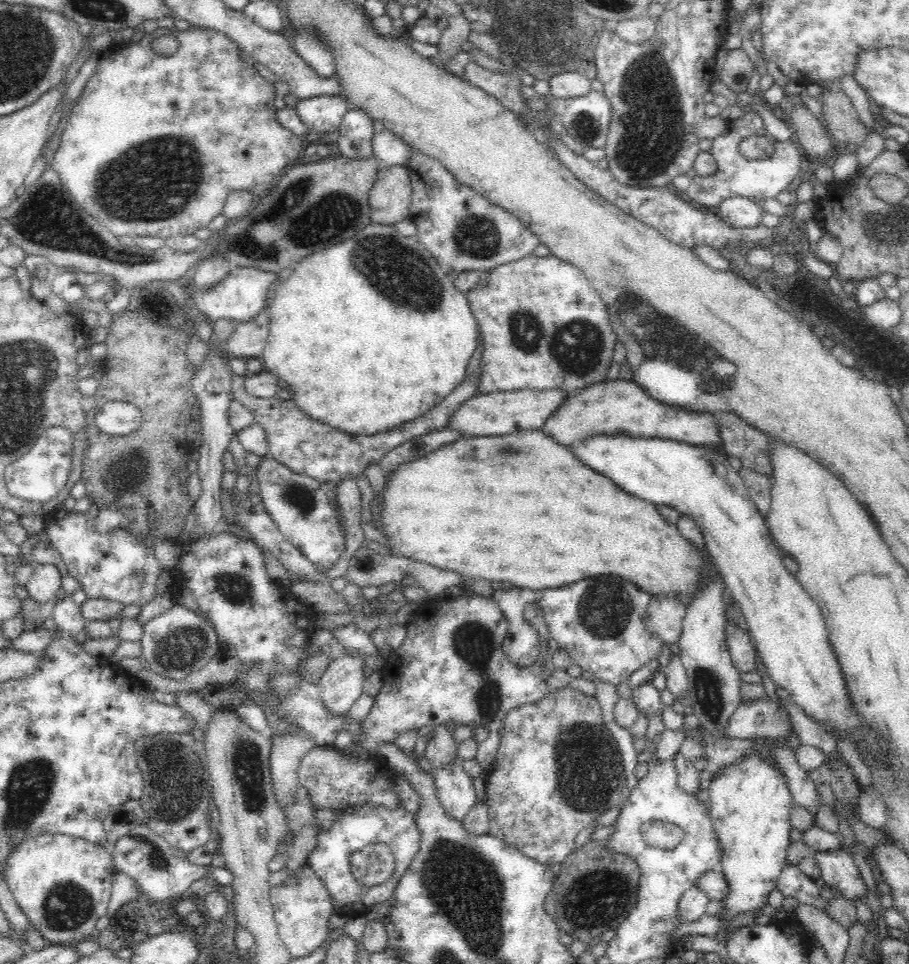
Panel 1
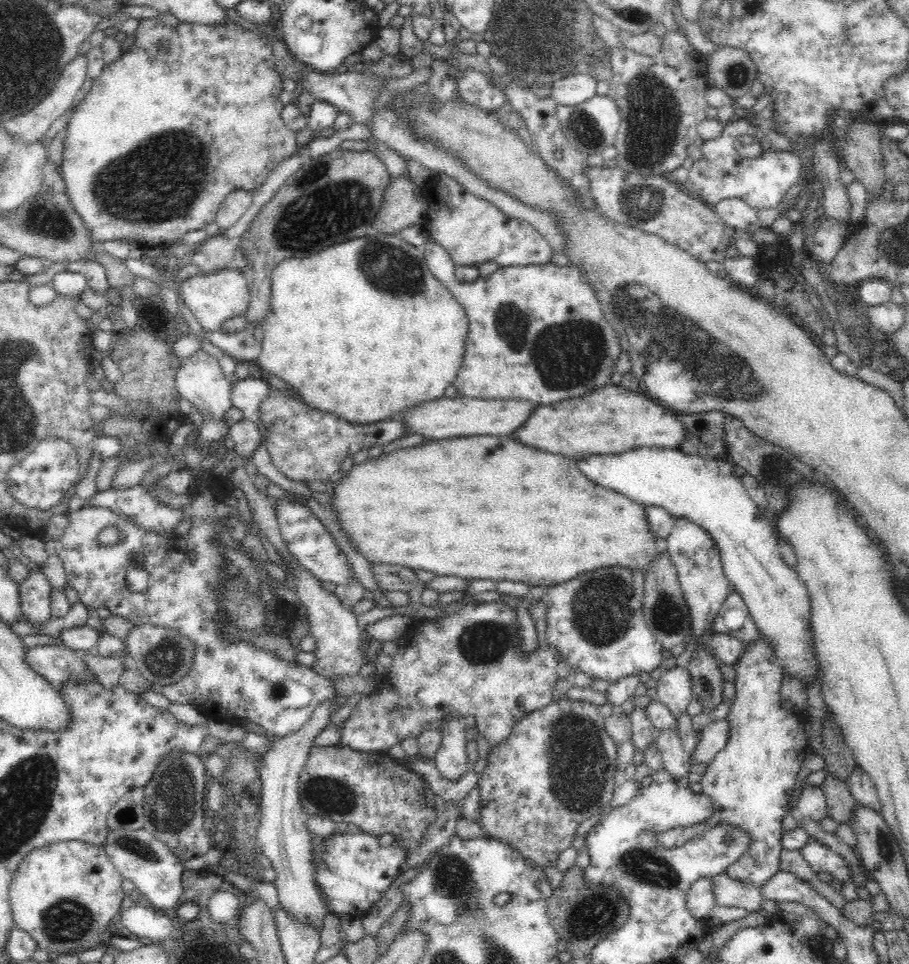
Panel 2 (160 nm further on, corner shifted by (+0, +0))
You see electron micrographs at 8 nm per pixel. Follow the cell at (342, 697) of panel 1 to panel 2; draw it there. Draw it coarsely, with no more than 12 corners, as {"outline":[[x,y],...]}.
{"outline":[[336,696],[257,761],[257,845],[279,906],[320,932],[298,772]]}

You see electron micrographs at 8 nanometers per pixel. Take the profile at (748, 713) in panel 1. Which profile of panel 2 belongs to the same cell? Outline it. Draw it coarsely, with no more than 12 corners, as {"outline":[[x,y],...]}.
{"outline":[[717,720],[699,733],[690,764],[709,762],[726,746],[728,721]]}

